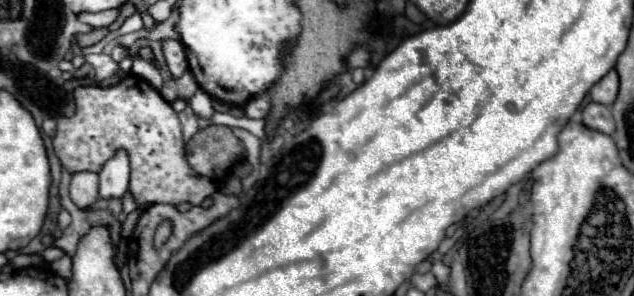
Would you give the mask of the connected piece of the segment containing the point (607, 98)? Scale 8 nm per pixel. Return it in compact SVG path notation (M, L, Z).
M610 70L592 90L590 90L590 98L594 102L600 102L604 106L610 106L612 100L616 98L618 92L618 74L616 70Z

